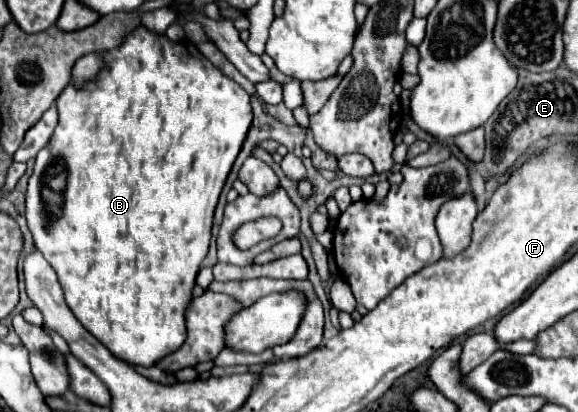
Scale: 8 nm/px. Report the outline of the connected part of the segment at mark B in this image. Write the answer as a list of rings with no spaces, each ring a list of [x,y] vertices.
[[[138,26],[124,46],[118,50],[104,52],[108,70],[102,70],[94,82],[86,82],[82,90],[66,86],[64,94],[58,98],[60,122],[48,142],[48,146],[38,154],[34,174],[28,180],[26,190],[26,220],[34,236],[36,248],[42,252],[46,262],[58,274],[58,282],[64,290],[64,300],[80,324],[98,338],[118,360],[130,366],[154,366],[164,356],[176,352],[186,340],[186,308],[192,300],[192,288],[196,284],[196,274],[202,260],[208,254],[210,228],[218,196],[226,182],[226,176],[242,148],[246,132],[252,124],[252,108],[248,92],[236,84],[232,78],[224,76],[214,64],[210,64],[190,42],[170,42],[166,36],[148,32]]]

